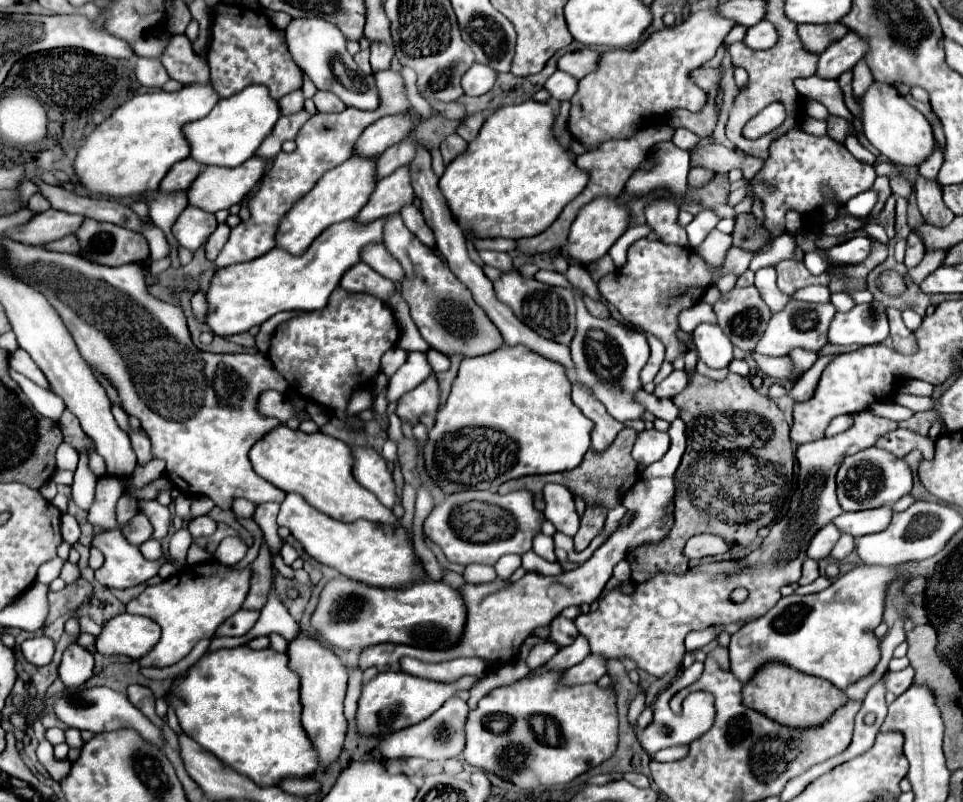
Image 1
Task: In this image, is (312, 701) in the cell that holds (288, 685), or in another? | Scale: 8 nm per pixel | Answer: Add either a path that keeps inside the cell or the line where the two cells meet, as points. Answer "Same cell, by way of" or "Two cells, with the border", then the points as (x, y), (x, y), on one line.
Two cells, with the border (286, 653), (289, 659), (289, 666), (301, 677), (301, 724), (311, 746), (314, 746), (319, 765)

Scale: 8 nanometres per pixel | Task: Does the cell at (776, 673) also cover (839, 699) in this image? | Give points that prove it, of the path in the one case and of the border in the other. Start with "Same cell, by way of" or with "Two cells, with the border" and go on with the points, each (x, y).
Same cell, by way of (787, 690), (807, 693)

